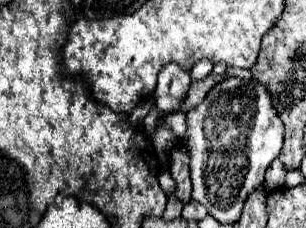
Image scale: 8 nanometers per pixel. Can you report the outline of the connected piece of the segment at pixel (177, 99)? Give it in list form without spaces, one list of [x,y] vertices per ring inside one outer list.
[[[169,63],[161,67],[161,75],[157,77],[155,87],[155,107],[163,115],[171,115],[179,111],[183,99],[187,97],[187,89],[191,85],[189,71],[181,69],[177,63]]]

